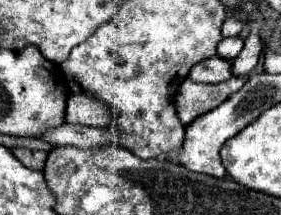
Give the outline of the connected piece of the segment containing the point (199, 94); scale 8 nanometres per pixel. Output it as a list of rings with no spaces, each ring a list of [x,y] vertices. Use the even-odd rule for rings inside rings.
[[[231,77],[231,81],[225,81],[219,85],[203,85],[203,83],[185,79],[179,87],[179,93],[175,95],[175,109],[177,109],[179,121],[183,125],[189,125],[199,115],[219,107],[233,93],[237,93],[245,85],[245,81],[247,77]]]

